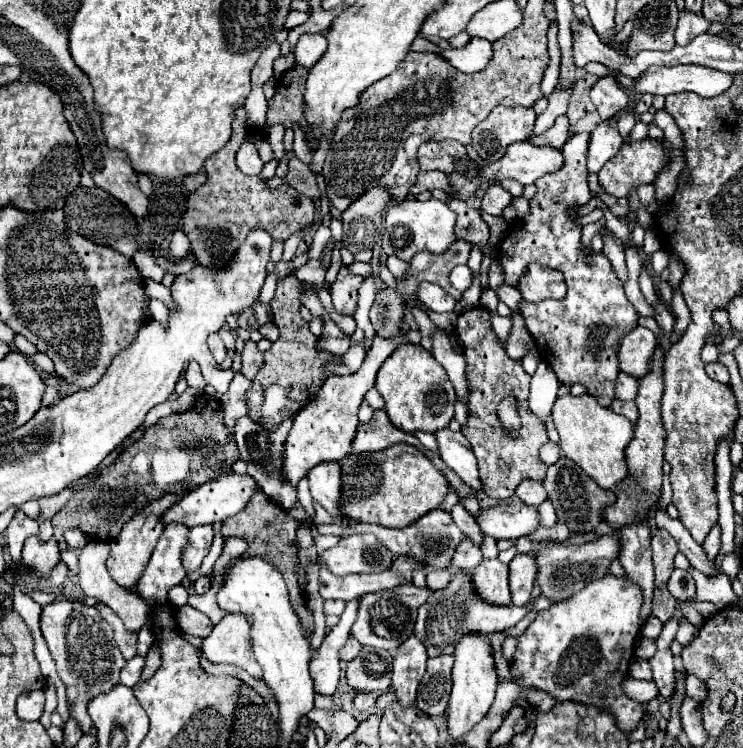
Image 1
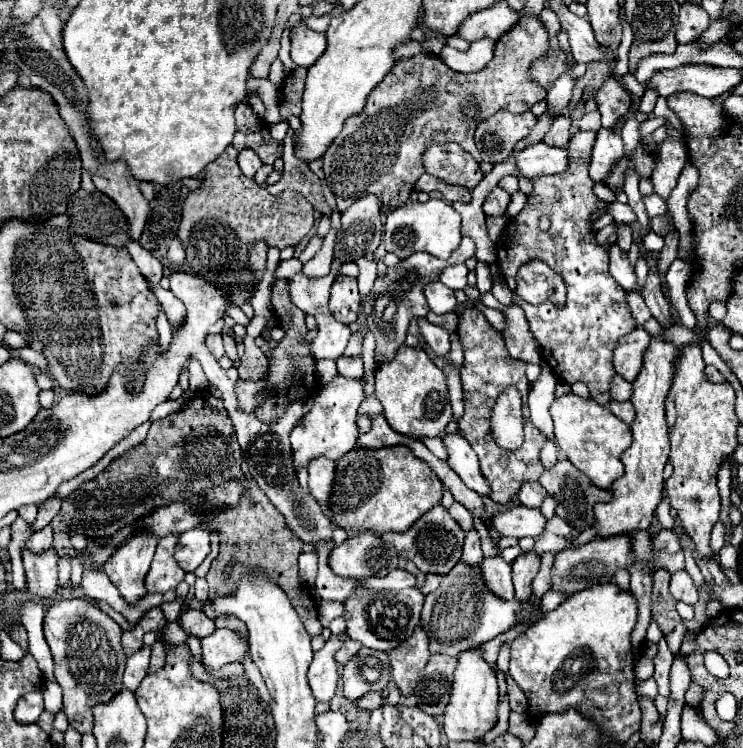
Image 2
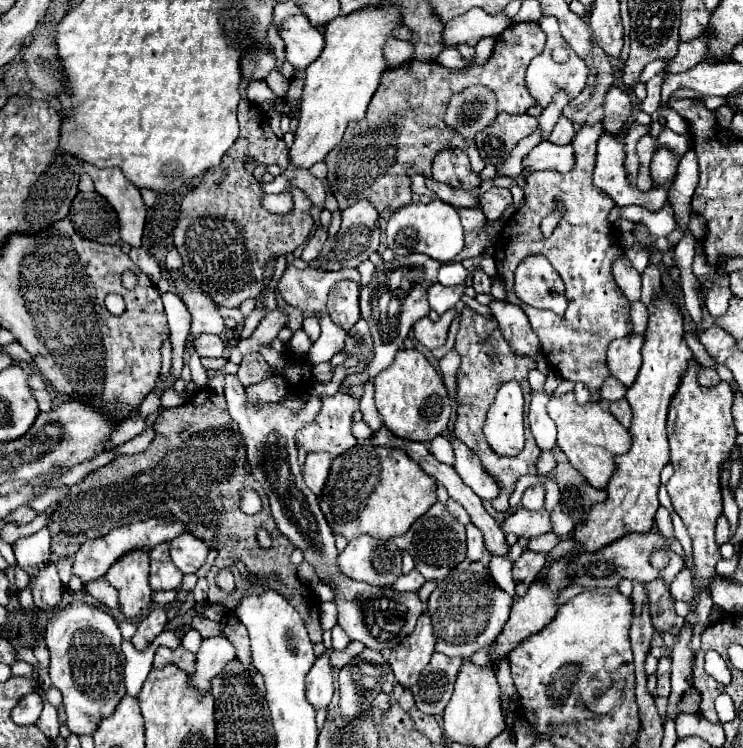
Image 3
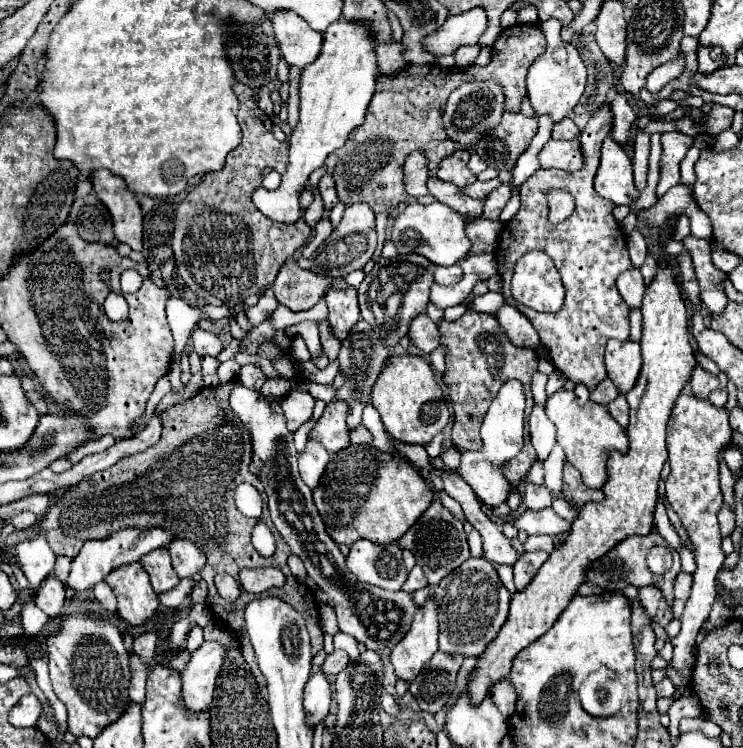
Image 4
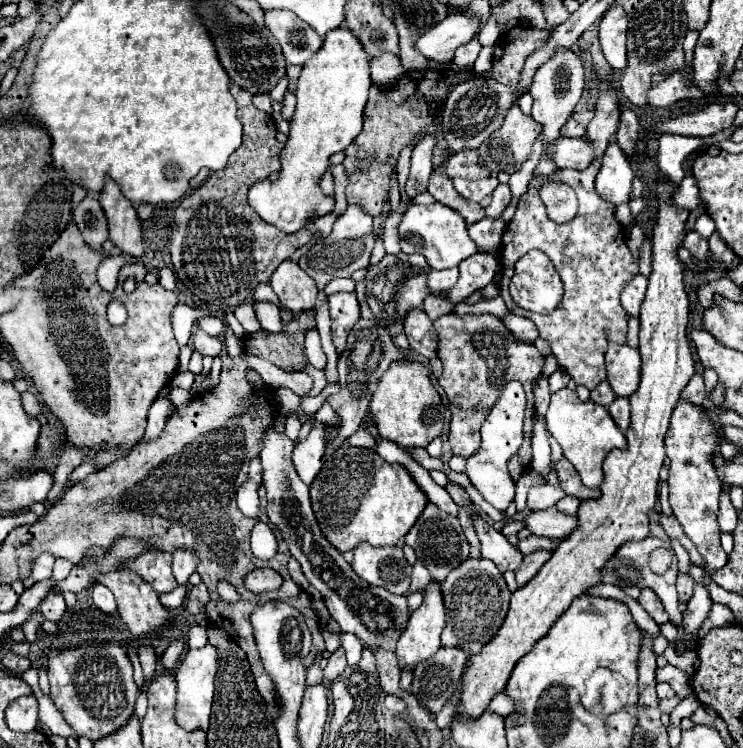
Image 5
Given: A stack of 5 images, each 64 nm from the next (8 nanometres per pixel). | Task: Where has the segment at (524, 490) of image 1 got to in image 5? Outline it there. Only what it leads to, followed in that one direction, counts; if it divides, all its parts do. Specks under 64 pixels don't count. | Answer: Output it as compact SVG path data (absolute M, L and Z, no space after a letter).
M544 484L544 486L528 490L528 502L526 502L526 506L530 510L546 510L546 508L554 506L564 496L566 496L566 492L562 488L554 488L554 486Z

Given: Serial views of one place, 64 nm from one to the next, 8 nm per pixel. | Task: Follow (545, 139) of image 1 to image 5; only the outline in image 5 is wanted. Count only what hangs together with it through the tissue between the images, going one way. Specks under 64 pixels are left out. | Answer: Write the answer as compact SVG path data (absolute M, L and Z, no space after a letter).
M574 118L568 120L568 124L564 124L564 132L560 132L560 136L568 136L568 138L576 138L576 136L584 136L586 134L586 126L578 124Z

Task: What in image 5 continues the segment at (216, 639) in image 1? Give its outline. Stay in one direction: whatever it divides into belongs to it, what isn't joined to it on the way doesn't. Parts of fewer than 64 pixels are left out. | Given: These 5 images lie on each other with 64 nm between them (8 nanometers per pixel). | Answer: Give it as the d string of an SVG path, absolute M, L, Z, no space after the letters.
M206 644L200 650L190 650L186 658L180 662L176 670L176 682L178 682L178 704L176 704L176 720L182 728L194 730L194 728L208 728L210 708L212 708L212 696L214 696L214 676L218 672L218 652L216 646Z

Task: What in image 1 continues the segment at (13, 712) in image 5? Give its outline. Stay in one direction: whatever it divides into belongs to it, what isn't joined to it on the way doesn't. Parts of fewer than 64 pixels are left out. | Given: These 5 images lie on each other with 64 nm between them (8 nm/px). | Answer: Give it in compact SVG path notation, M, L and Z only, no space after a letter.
M32 690L18 696L16 714L22 720L38 720L44 712L44 690Z

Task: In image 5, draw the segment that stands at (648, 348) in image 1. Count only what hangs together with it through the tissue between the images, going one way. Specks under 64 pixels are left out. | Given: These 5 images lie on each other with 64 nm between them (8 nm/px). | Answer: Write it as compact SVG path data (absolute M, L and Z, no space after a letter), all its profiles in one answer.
M612 344L606 352L608 382L616 396L630 396L640 384L640 352L628 344Z

